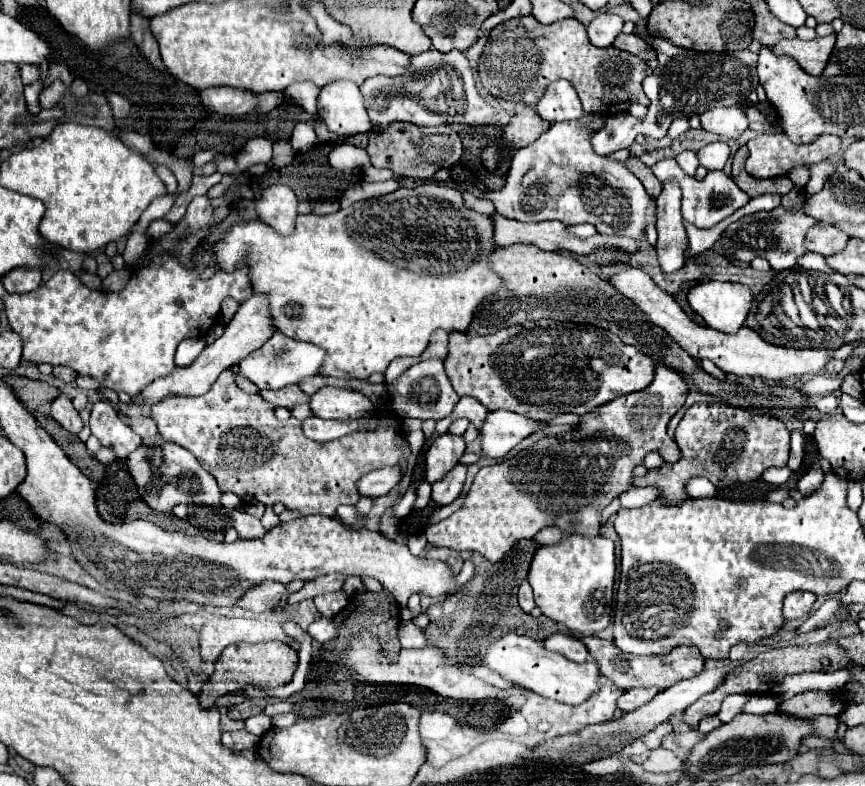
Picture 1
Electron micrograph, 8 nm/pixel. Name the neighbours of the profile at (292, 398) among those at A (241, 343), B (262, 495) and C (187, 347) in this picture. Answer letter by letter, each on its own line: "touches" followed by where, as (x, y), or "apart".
A: apart
B: touches (266, 401)
C: apart

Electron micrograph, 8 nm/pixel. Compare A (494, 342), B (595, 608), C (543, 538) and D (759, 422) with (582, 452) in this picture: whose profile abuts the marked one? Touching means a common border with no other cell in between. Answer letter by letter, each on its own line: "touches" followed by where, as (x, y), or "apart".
A: touches (624, 394)
B: touches (583, 535)
C: touches (549, 526)
D: touches (679, 449)

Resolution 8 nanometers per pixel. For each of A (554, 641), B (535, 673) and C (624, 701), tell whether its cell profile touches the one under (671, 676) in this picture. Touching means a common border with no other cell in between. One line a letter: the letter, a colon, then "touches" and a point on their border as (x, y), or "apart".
A: touches (585, 645)
B: touches (596, 664)
C: touches (644, 686)

